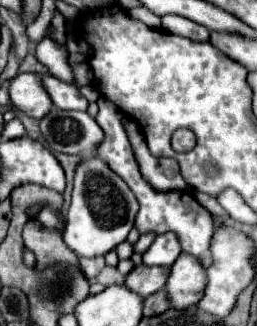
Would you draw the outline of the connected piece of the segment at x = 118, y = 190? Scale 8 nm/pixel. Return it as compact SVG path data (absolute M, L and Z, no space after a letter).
M84 159L76 167L72 203L66 215L66 225L62 231L62 239L70 251L80 257L100 257L110 253L116 245L126 241L134 217L138 213L138 201L128 189L128 185L108 169L104 161Z

